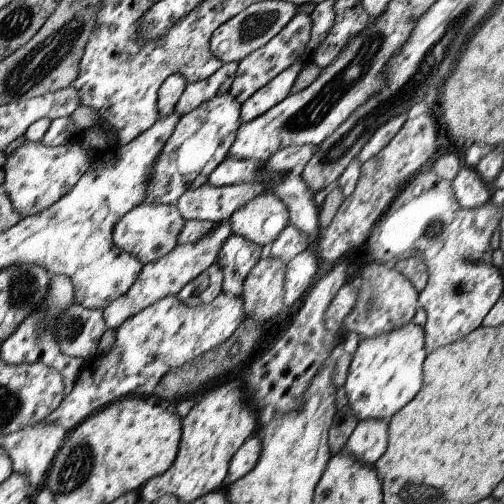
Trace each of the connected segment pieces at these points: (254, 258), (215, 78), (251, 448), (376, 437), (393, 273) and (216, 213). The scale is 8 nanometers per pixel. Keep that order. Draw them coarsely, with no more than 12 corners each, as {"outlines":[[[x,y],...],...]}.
{"outlines":[[[232,233],[215,258],[222,292],[240,297],[245,278],[265,253]],[[223,63],[212,76],[187,84],[176,112],[188,114],[228,93],[238,67]],[[247,438],[229,462],[223,482],[228,488],[256,466],[261,438]],[[388,418],[359,420],[345,444],[374,465],[387,450]],[[372,261],[342,328],[361,338],[407,325],[419,292],[394,266]],[[267,183],[212,186],[179,196],[185,220],[221,223]]]}

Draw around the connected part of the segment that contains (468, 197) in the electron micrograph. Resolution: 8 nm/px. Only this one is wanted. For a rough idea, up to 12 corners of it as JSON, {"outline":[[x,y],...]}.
{"outline":[[462,163],[451,182],[458,204],[482,206],[490,187],[475,168]]}

